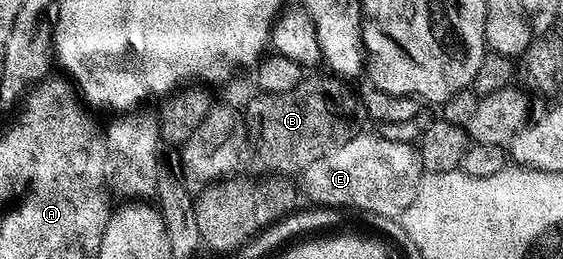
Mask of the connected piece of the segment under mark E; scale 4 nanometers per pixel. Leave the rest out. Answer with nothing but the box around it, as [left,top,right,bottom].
[302,131,425,218]

